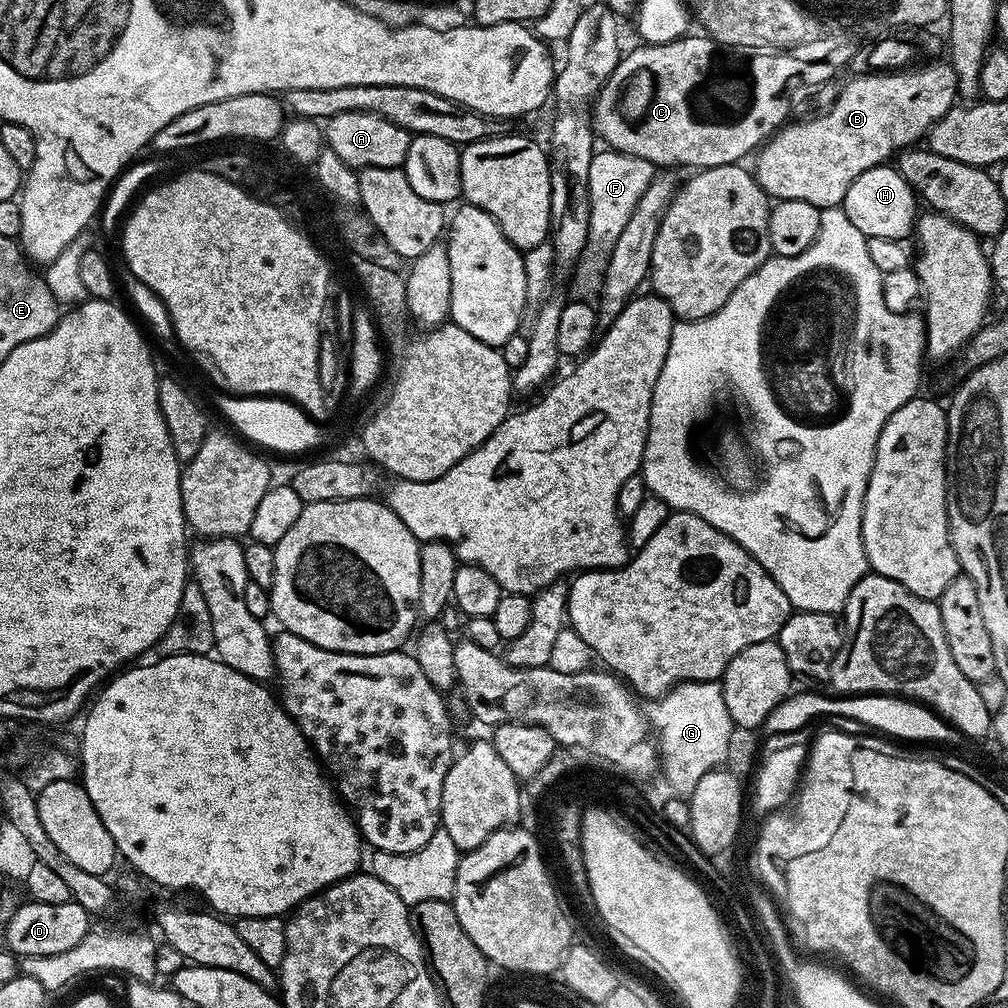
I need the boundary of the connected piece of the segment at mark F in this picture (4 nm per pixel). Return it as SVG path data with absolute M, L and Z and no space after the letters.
M597 151L590 162L588 179L588 193L592 203L591 231L595 235L597 232L600 236L608 236L607 238L622 234L622 226L630 222L630 214L634 214L634 206L638 206L638 198L646 194L646 186L650 186L657 171L657 165L646 162L646 158L638 158L625 152Z

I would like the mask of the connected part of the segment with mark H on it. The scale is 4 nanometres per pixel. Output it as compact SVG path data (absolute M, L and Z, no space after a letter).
M890 164L871 167L851 184L848 196L850 200L858 200L858 212L854 210L848 212L850 222L854 223L868 239L902 240L913 235L918 219L918 211L916 212L918 196L897 167Z

